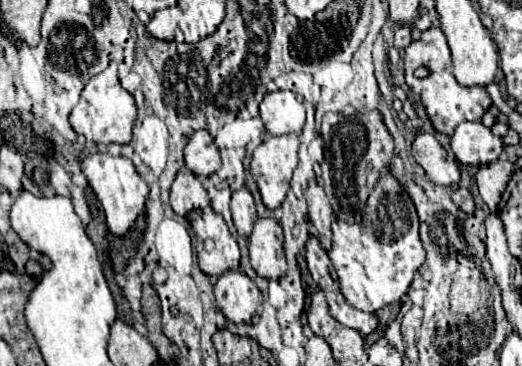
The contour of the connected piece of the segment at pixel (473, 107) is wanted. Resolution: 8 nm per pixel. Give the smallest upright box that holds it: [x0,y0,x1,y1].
[403,27,491,137]

